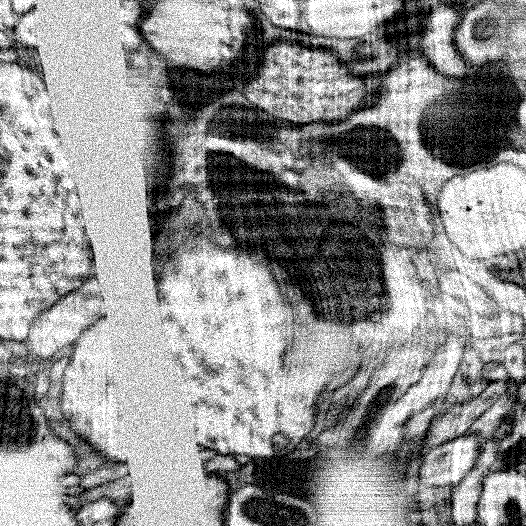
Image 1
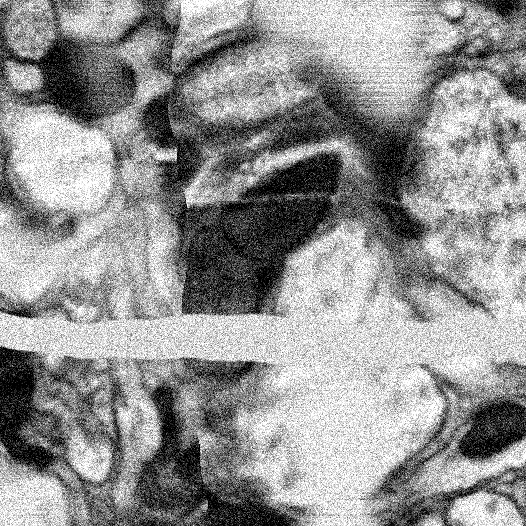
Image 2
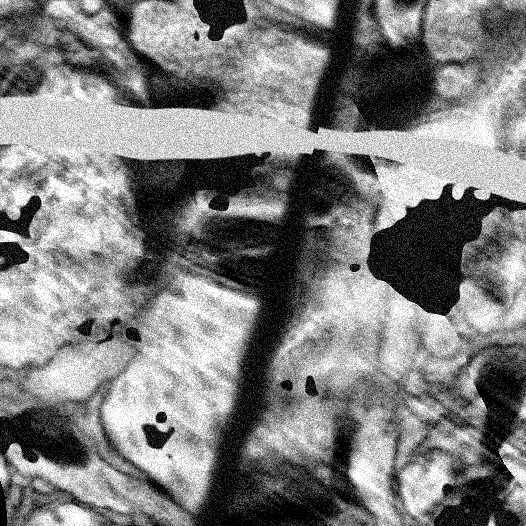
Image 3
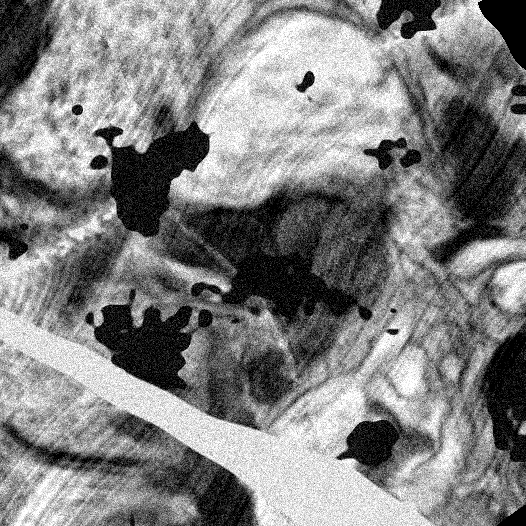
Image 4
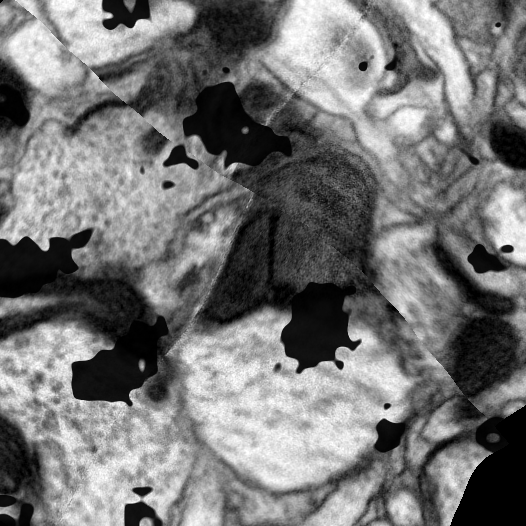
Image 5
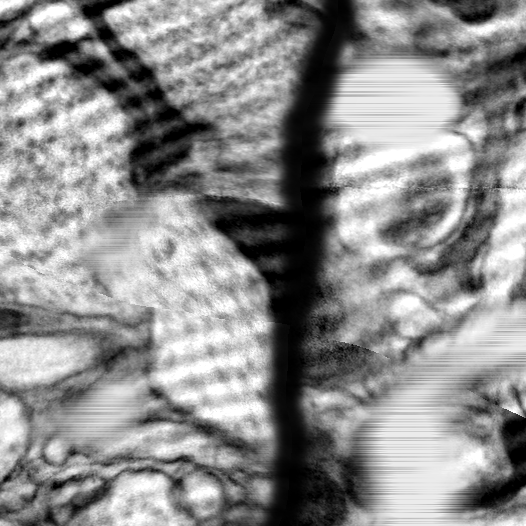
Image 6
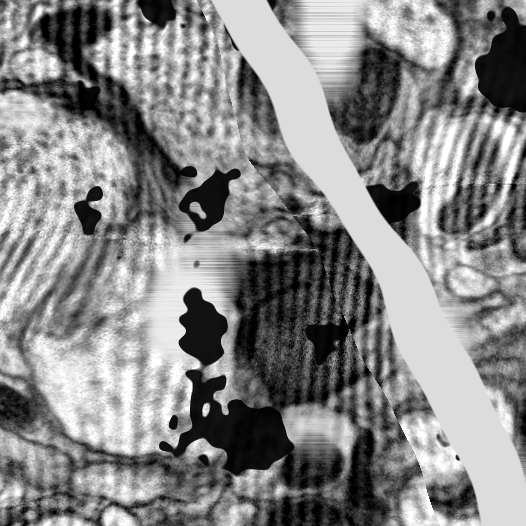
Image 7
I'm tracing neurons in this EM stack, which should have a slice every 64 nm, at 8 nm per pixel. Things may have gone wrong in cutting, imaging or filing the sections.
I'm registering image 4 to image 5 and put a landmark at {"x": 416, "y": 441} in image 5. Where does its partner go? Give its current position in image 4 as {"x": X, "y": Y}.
{"x": 419, "y": 72}

